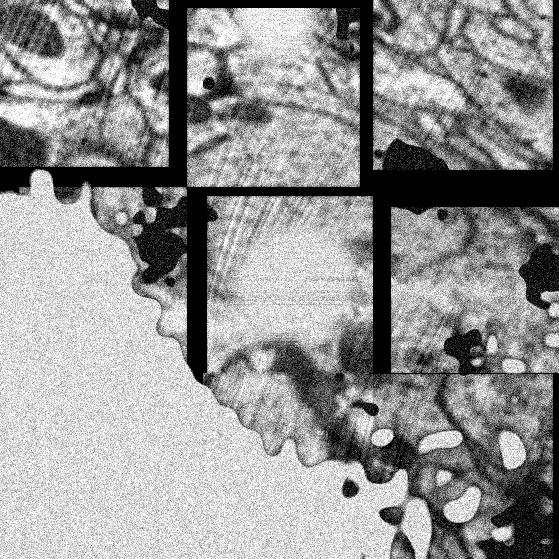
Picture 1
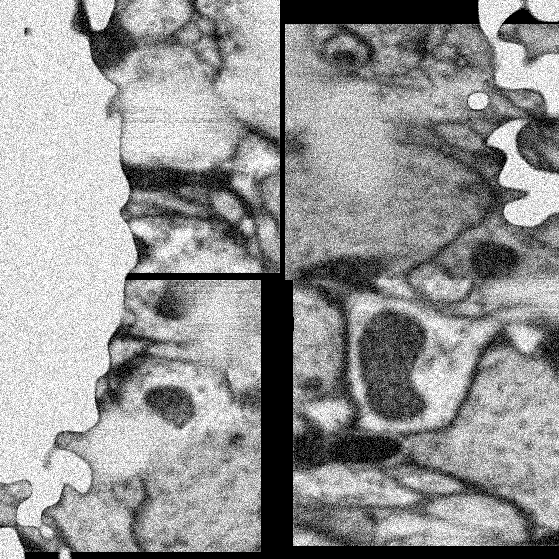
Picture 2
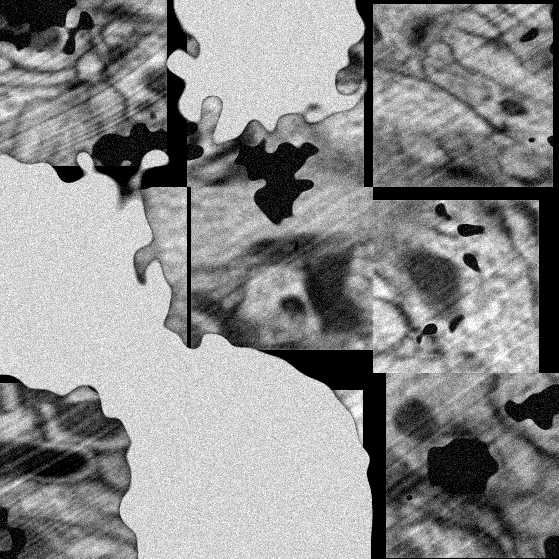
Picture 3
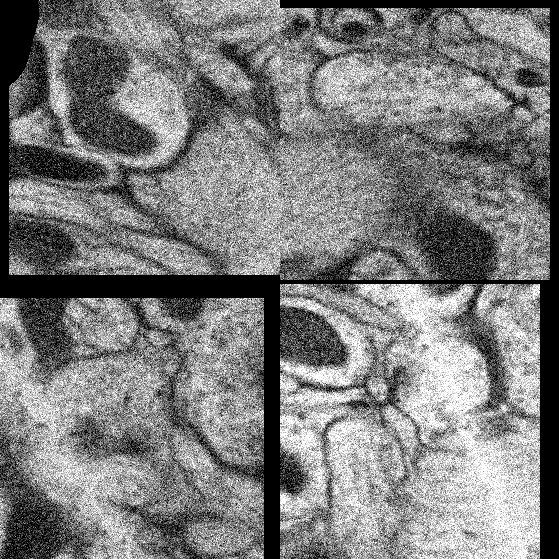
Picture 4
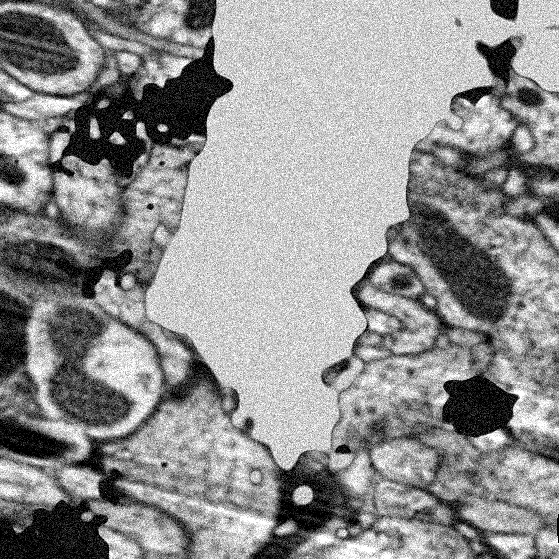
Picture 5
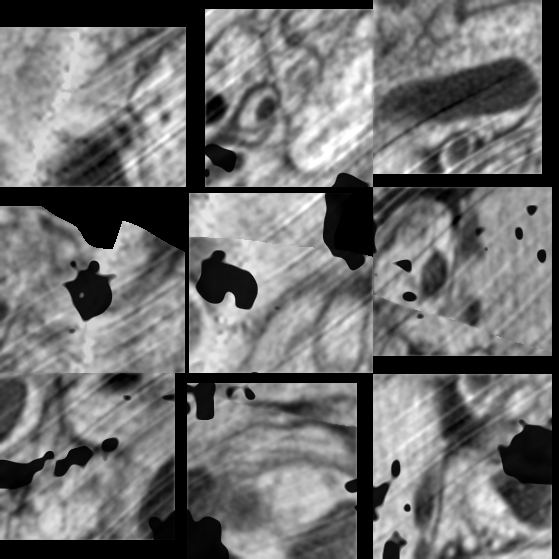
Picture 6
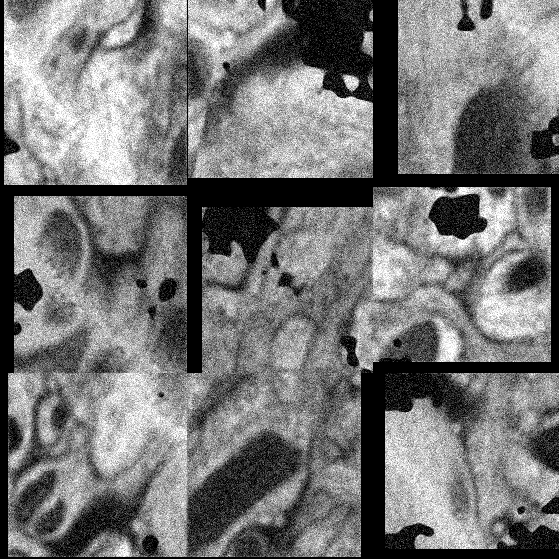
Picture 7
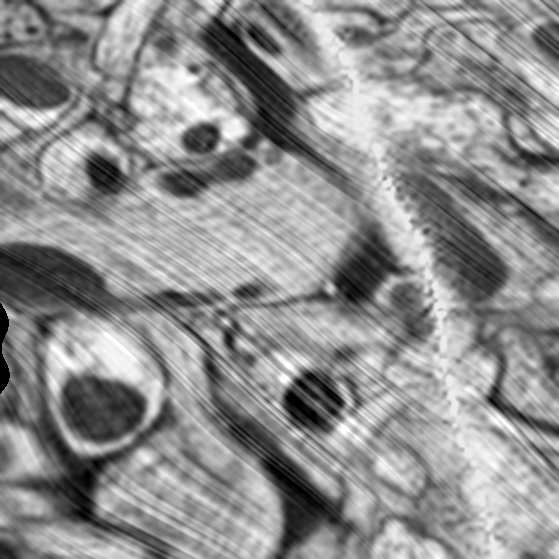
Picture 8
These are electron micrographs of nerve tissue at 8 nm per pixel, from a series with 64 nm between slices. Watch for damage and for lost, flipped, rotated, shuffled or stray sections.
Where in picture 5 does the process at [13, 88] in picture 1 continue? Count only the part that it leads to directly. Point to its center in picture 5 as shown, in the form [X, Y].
[38, 106]

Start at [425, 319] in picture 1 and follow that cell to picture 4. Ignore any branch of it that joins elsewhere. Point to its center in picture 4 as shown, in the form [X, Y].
[112, 313]

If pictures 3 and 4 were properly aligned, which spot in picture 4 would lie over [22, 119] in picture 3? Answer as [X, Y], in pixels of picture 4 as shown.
[330, 443]

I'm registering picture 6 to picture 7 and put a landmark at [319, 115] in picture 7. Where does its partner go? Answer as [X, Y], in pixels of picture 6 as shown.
[265, 214]

